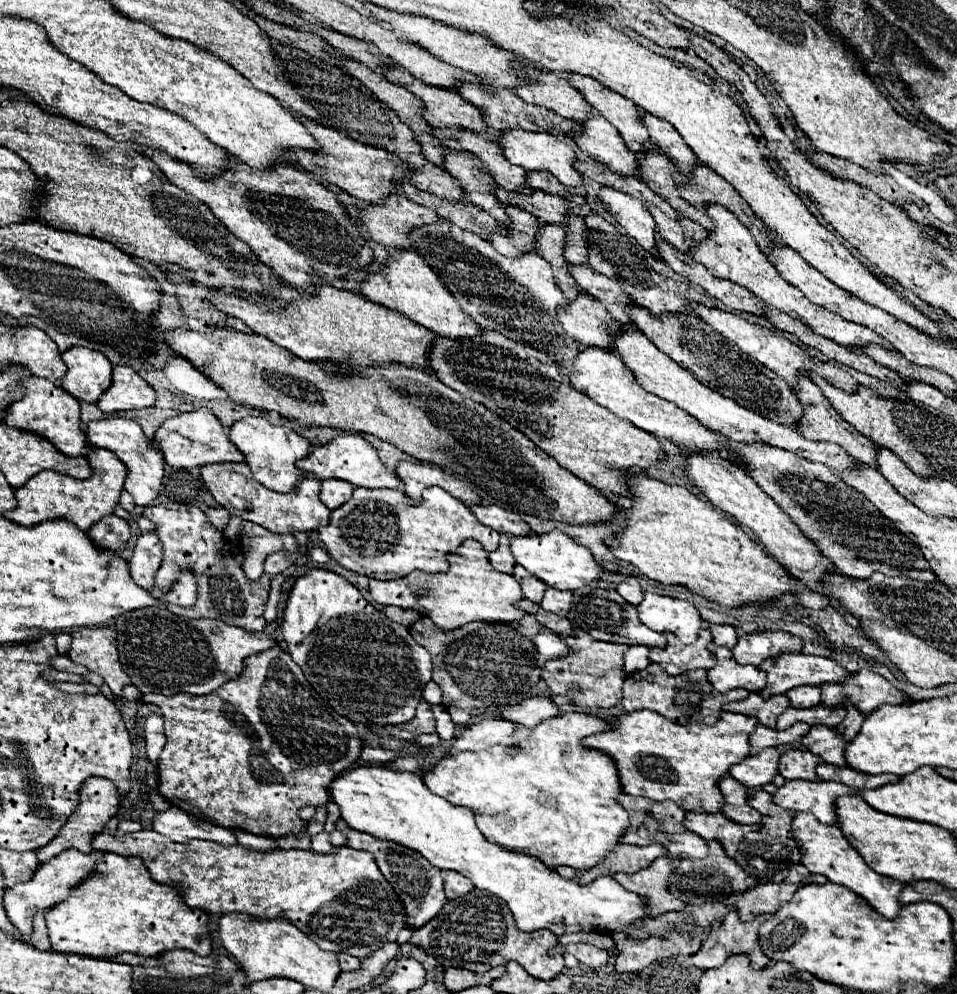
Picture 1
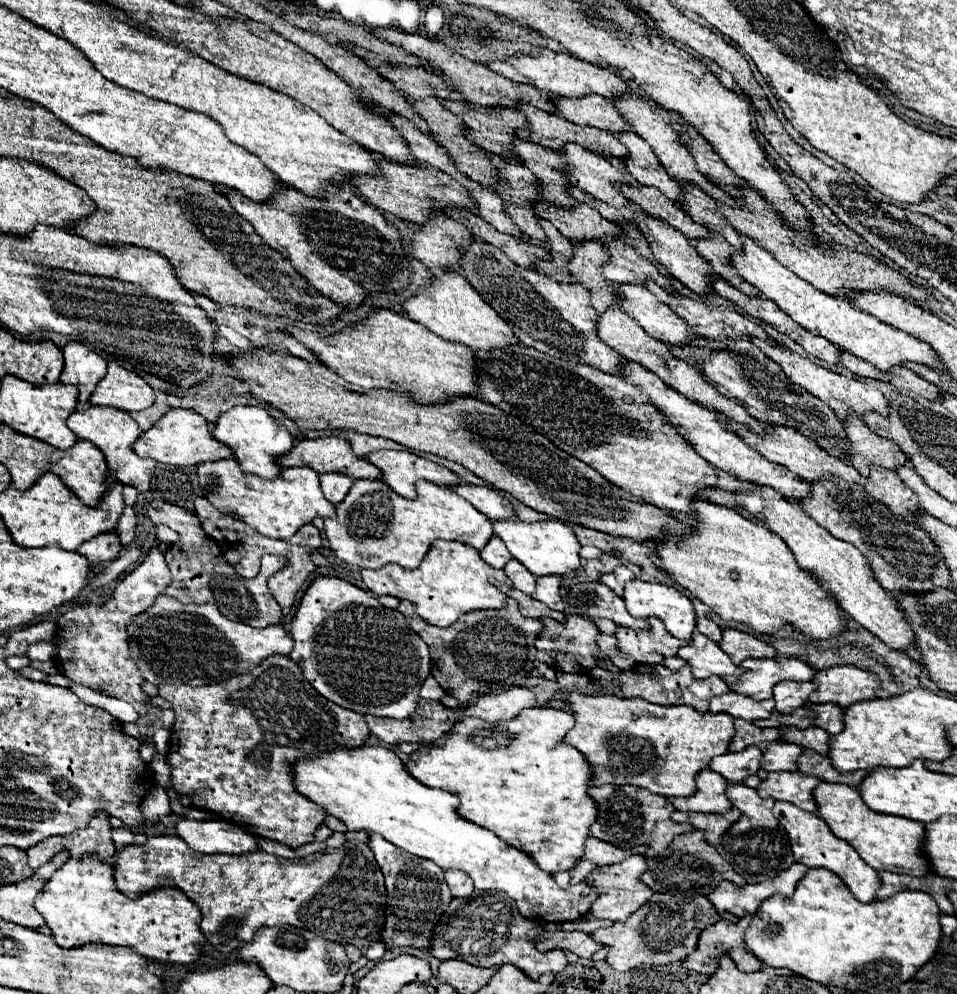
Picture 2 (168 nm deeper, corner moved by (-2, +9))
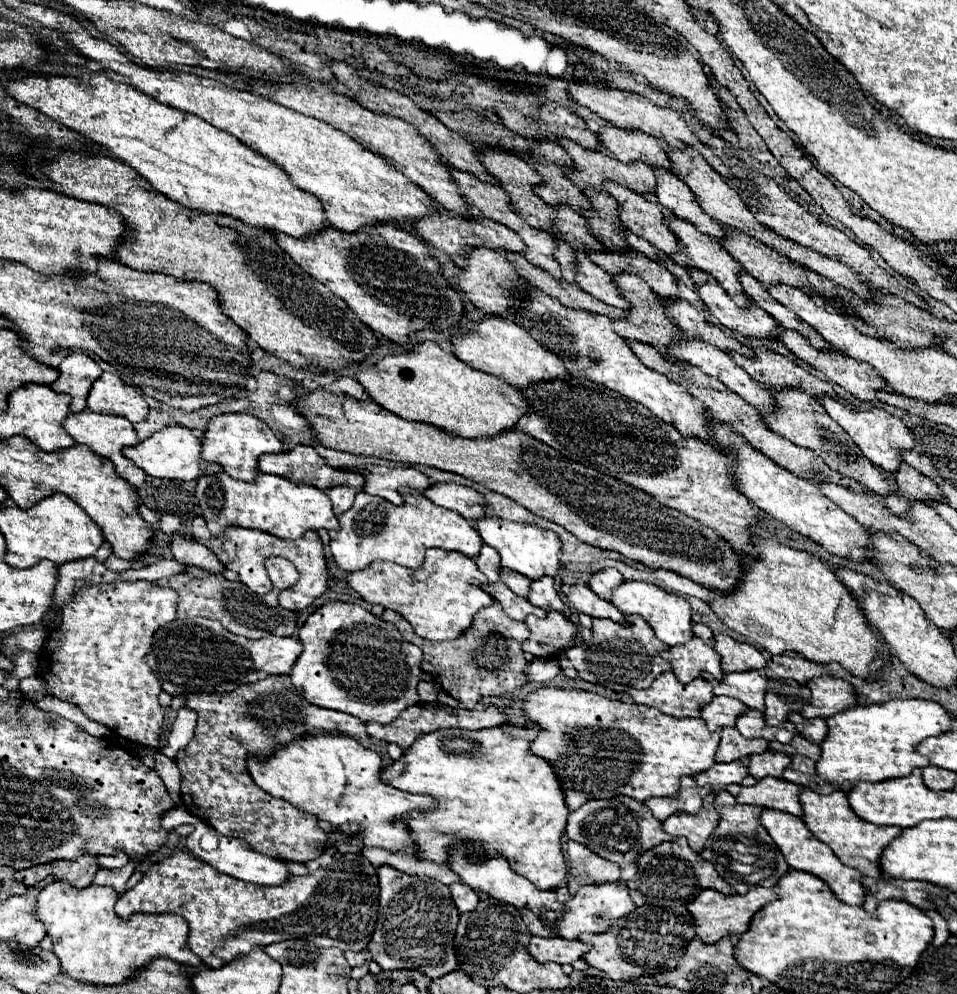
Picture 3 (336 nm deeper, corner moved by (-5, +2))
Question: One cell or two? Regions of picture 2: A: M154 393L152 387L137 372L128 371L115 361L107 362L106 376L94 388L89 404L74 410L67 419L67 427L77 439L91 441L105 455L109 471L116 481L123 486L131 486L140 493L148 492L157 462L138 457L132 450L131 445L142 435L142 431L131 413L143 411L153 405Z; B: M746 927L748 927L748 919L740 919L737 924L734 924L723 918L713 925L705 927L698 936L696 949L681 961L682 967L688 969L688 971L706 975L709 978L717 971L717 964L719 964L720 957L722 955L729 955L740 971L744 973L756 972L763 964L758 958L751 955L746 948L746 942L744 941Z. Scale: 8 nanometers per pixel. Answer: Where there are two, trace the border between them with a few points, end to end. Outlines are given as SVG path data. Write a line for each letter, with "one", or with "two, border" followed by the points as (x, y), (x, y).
A: two, border (89, 404), (114, 406), (121, 410), (126, 410), (130, 414)
B: one

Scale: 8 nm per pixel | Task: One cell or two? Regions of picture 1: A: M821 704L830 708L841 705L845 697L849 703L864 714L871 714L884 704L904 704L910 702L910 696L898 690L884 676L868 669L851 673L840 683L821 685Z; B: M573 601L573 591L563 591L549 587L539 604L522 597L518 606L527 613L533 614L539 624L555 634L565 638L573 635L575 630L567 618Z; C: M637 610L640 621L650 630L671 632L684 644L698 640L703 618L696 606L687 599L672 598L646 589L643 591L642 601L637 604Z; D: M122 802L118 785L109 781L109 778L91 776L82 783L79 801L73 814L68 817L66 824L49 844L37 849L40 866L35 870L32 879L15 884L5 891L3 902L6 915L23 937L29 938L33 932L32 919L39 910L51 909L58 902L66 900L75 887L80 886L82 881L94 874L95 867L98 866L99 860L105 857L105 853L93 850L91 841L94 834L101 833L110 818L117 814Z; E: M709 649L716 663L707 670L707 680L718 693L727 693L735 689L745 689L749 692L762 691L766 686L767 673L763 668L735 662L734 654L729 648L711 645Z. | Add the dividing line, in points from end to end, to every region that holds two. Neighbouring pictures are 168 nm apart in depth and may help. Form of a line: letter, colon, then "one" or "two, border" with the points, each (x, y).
A: one
B: two, border (539, 604), (544, 609), (566, 617)
C: one
D: two, border (92, 849), (87, 853), (75, 848), (64, 849), (48, 861), (40, 863)
E: one

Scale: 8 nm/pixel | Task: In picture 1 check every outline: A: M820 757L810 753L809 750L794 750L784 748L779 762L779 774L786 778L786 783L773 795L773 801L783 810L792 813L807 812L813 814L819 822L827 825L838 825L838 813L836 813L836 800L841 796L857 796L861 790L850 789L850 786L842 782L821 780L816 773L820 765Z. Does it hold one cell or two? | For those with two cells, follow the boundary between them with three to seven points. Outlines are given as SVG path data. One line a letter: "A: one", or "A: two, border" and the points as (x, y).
A: two, border (820, 780), (796, 778), (787, 781)

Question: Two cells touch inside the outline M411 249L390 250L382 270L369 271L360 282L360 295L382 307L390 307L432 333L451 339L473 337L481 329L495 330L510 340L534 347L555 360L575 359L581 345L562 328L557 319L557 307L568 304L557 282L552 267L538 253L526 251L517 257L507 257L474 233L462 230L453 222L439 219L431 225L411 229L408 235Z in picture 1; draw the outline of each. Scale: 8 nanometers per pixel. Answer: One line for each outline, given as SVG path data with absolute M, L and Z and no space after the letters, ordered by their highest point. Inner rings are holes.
M442 217L431 225L411 229L408 237L411 240L411 249L430 265L432 271L438 275L439 280L443 281L465 314L473 318L481 329L495 330L510 340L545 352L555 360L575 359L582 346L566 333L557 319L557 307L565 306L569 300L558 288L550 264L535 250L526 251L517 257L504 256L490 245L489 240L462 230Z
M393 249L382 270L369 271L360 282L360 295L382 307L390 307L432 333L451 339L473 337L481 333L481 326L465 314L454 296L438 279L430 265L412 249Z

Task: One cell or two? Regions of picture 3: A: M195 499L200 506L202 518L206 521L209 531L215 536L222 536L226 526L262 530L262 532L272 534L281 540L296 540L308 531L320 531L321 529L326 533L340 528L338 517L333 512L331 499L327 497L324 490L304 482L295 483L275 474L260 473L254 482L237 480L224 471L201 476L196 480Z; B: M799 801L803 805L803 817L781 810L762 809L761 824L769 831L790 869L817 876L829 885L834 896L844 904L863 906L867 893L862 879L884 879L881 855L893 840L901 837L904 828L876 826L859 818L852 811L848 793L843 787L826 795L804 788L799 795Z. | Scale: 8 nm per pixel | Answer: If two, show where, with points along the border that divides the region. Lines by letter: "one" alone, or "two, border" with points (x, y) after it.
A: one
B: two, border (802, 817), (801, 819), (806, 827), (816, 837), (845, 864), (854, 867), (863, 877)

